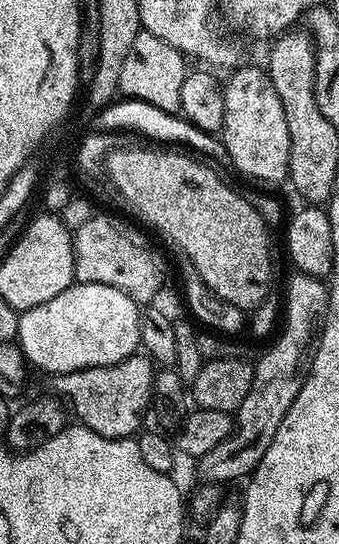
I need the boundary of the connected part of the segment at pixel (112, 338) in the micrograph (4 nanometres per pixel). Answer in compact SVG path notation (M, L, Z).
M74 282L58 298L19 313L16 340L33 369L63 374L84 368L108 368L141 347L140 314L137 304L122 290L114 290L114 286Z

